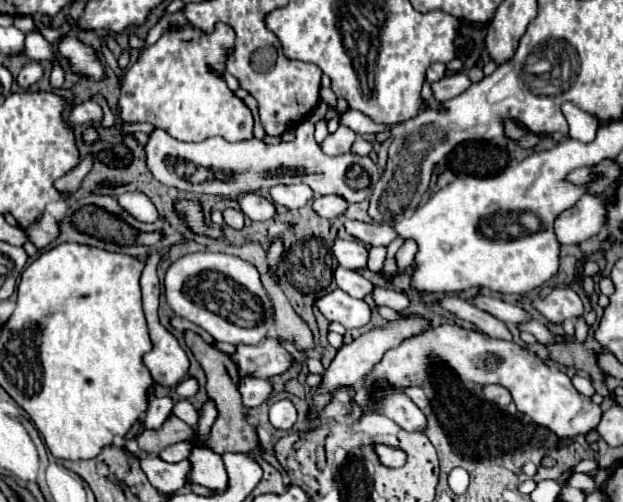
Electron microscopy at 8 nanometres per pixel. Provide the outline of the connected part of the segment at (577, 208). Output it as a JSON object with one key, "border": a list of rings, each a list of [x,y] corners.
{"border":[[[583,195],[573,207],[555,217],[555,237],[559,243],[581,243],[597,235],[605,225],[605,197],[607,195]]]}

